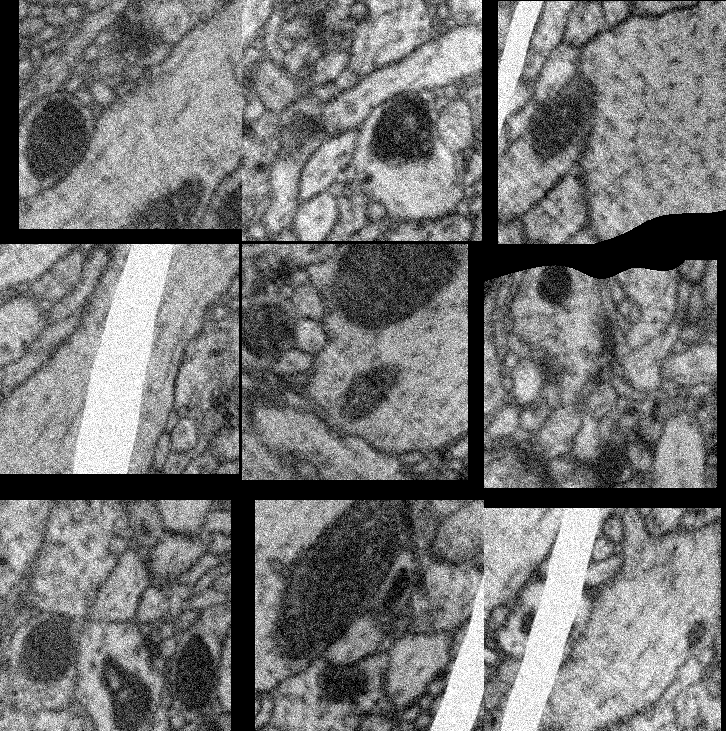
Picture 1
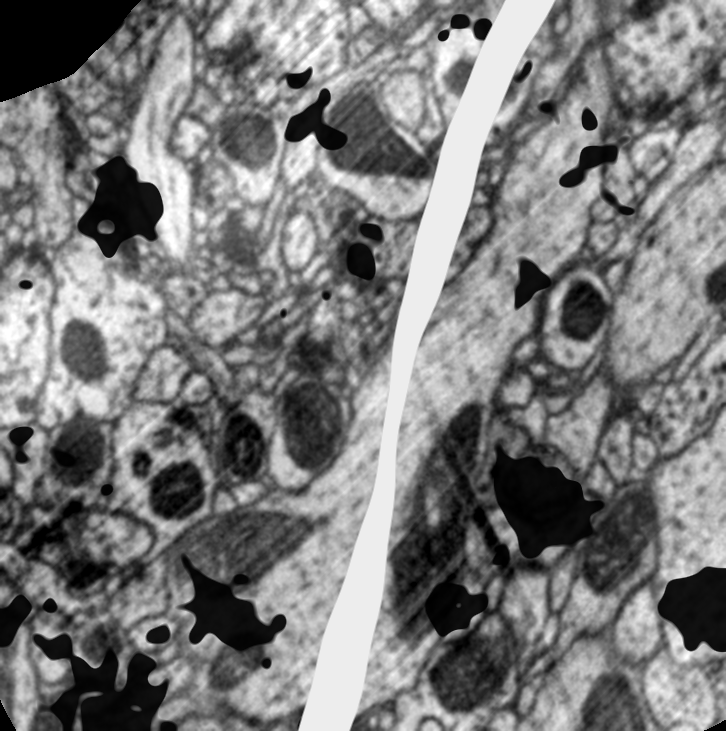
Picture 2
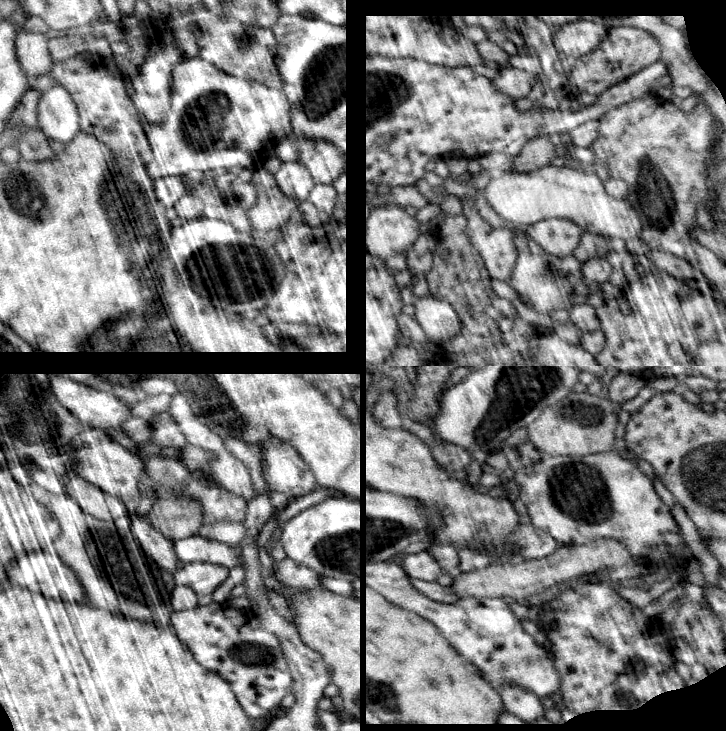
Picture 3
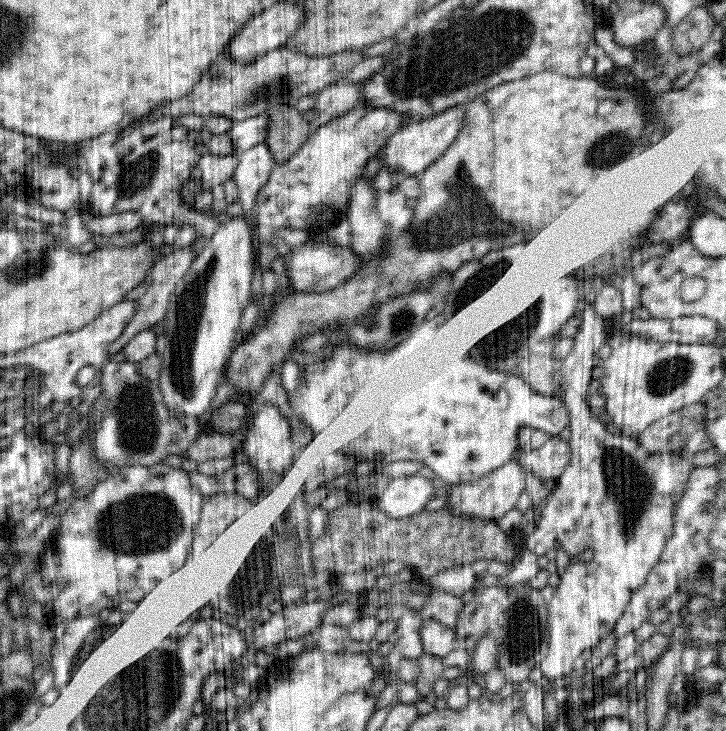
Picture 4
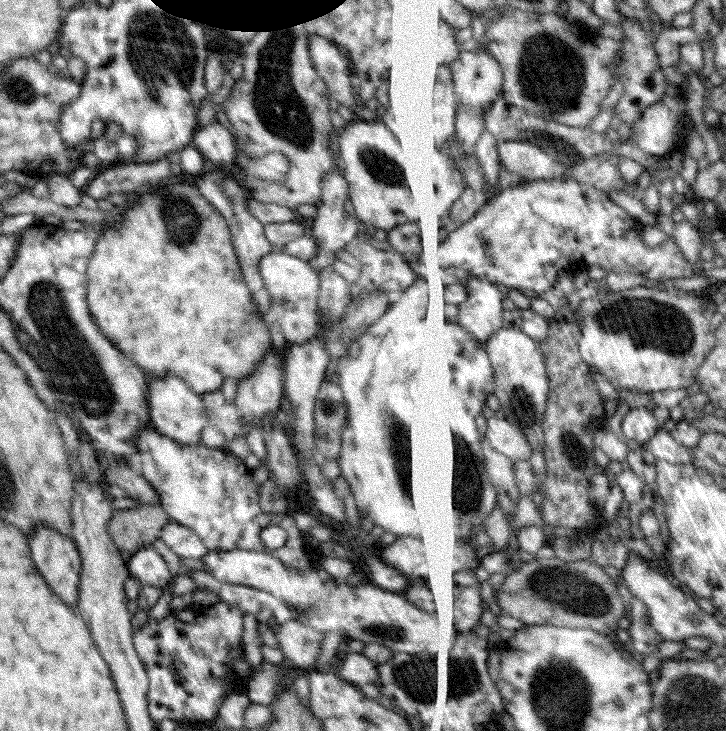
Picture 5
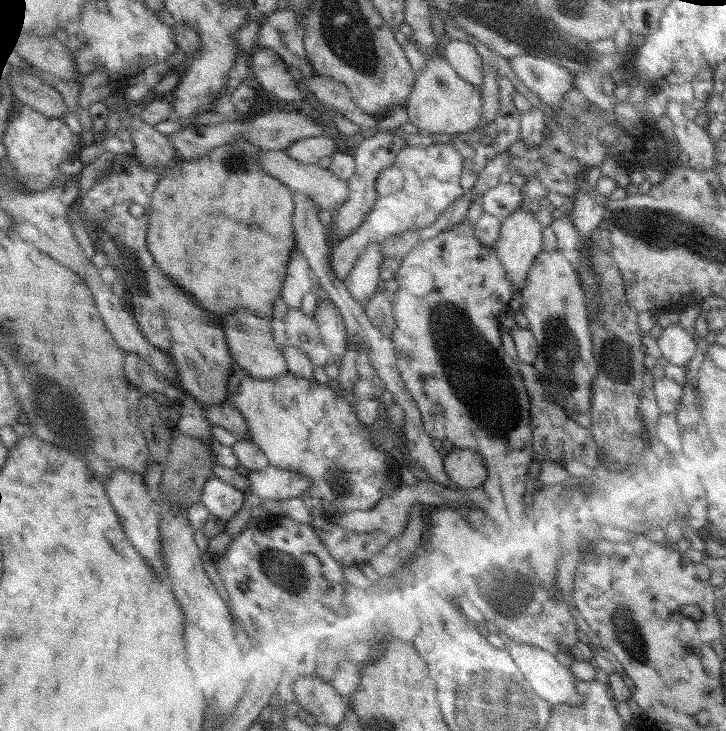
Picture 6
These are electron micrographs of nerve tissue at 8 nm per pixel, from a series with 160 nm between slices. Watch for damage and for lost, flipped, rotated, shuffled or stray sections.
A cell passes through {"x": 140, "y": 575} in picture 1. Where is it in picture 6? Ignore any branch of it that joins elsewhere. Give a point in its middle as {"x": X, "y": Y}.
{"x": 520, "y": 241}

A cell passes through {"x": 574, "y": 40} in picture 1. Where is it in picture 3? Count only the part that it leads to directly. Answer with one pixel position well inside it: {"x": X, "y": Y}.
{"x": 204, "y": 578}

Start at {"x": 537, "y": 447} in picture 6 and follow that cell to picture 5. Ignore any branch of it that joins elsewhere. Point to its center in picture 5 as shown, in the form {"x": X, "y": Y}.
{"x": 501, "y": 468}

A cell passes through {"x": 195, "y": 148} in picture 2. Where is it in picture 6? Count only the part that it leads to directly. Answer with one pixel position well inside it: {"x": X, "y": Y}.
{"x": 678, "y": 345}

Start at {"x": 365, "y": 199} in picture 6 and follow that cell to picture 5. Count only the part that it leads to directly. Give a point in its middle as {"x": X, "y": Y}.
{"x": 334, "y": 227}

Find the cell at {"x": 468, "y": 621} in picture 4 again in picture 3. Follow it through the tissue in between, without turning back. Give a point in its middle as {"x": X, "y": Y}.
{"x": 538, "y": 153}

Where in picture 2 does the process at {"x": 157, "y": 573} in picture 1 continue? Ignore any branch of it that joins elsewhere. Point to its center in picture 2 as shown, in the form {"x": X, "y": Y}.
{"x": 225, "y": 314}

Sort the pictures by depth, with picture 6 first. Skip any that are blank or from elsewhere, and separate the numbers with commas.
6, 5, 4, 3, 2, 1

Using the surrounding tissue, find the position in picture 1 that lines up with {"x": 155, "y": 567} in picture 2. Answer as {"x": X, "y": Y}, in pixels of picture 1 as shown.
{"x": 335, "y": 271}

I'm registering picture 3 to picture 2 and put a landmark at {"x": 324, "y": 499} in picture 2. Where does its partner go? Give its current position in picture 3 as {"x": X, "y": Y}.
{"x": 167, "y": 275}

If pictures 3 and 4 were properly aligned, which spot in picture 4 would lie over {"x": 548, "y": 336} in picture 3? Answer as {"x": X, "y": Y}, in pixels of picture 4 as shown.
{"x": 358, "y": 593}

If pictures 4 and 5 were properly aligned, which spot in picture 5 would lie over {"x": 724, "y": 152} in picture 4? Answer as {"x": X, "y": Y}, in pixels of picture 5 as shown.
{"x": 153, "y": 104}

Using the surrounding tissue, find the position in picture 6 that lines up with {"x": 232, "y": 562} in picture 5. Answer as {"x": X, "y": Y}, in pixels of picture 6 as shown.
{"x": 302, "y": 478}

